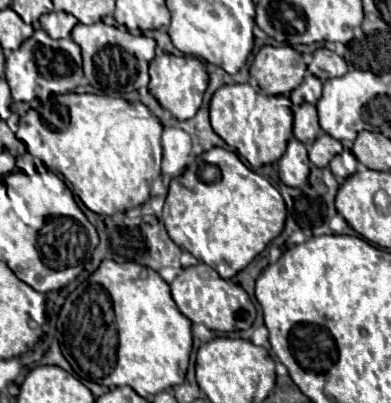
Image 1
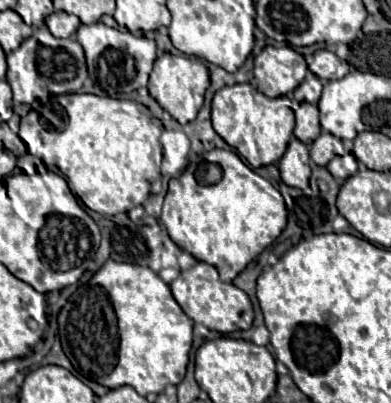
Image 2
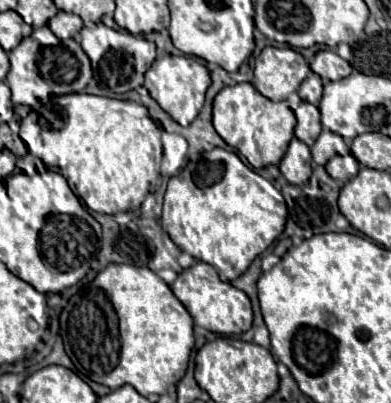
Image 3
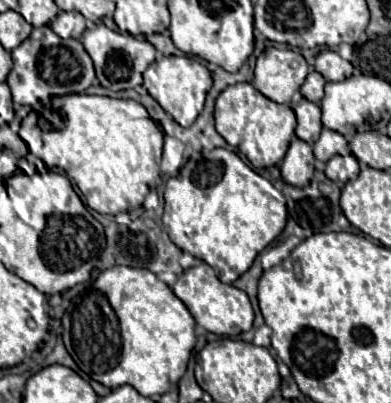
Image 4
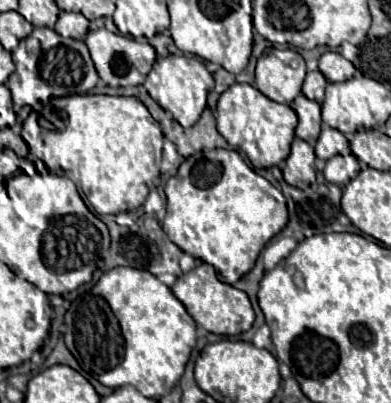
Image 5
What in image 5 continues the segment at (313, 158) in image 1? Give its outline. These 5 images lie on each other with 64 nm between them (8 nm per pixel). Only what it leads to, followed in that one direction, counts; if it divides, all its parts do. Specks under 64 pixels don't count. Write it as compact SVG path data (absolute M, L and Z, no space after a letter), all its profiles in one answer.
M326 124L322 126L322 134L320 134L314 150L316 150L316 156L320 160L328 160L328 158L332 158L336 154L340 154L340 156L350 154L348 140L344 138L344 134L334 130L334 128L328 128Z

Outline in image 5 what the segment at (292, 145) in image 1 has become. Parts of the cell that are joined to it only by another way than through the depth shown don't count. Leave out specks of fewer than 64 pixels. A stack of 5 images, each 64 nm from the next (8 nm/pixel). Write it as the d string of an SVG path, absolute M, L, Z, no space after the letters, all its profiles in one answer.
M294 138L290 156L286 158L284 168L282 168L284 180L290 186L296 186L300 190L308 188L308 184L312 184L312 180L316 180L314 160L316 160L314 148L308 142L304 142L300 138Z

